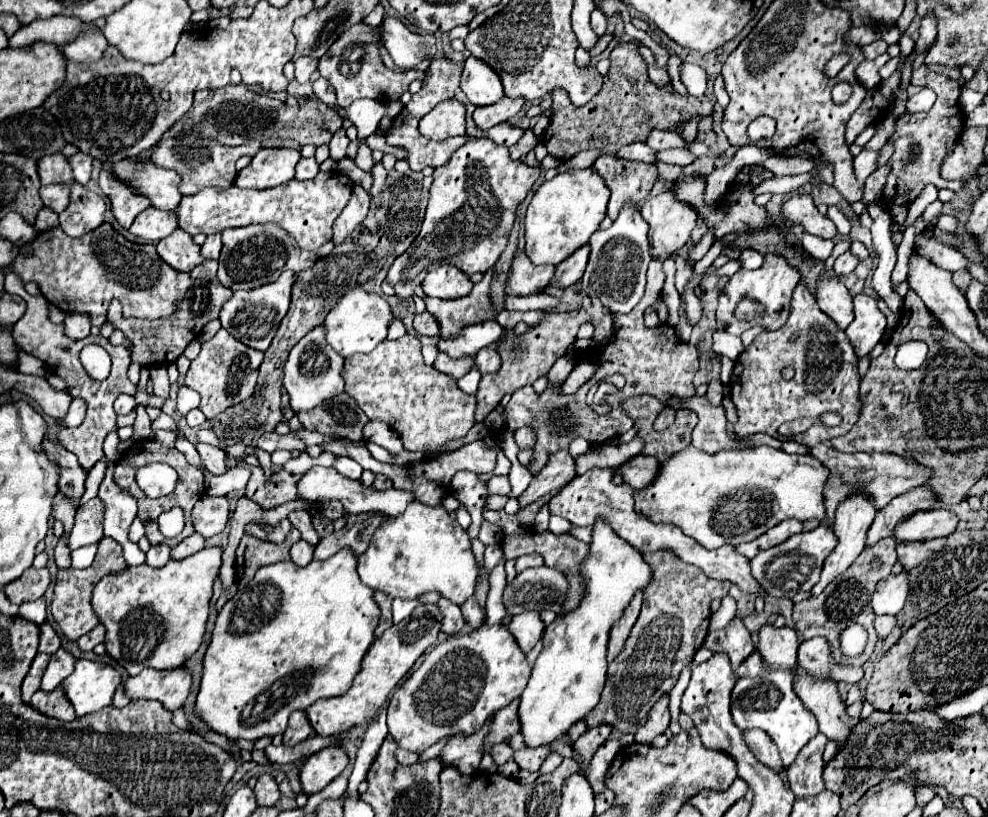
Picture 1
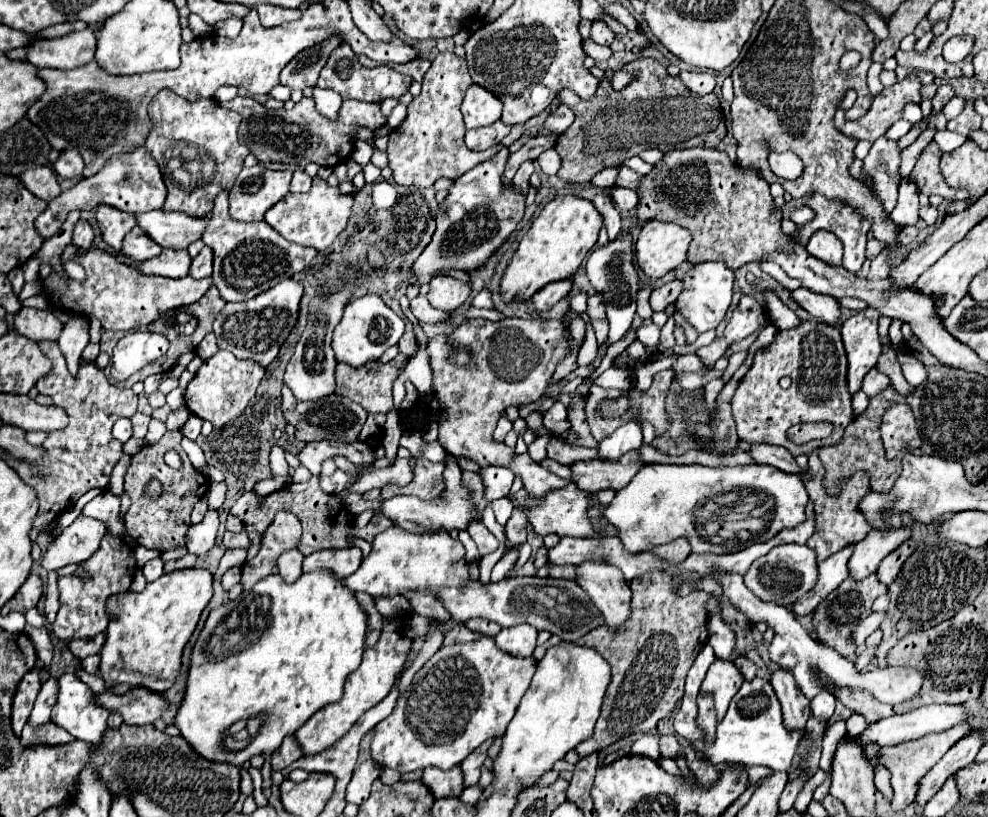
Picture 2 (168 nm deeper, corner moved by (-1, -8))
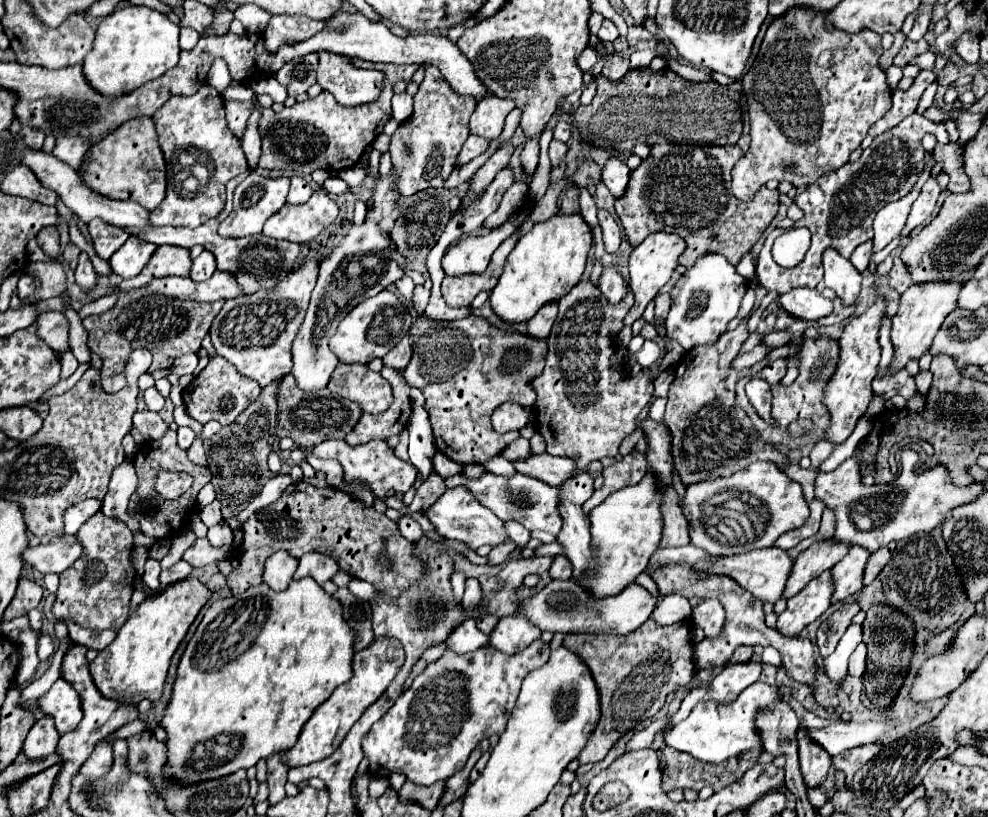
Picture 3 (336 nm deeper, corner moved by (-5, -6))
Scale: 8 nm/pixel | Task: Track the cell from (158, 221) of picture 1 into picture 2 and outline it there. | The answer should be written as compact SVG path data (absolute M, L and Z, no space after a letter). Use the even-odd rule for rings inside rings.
M134 226L126 238L124 238L124 244L122 244L122 254L130 256L134 262L144 262L144 260L150 260L154 256L158 256L162 252L162 248L158 244L154 244L144 232L142 228Z

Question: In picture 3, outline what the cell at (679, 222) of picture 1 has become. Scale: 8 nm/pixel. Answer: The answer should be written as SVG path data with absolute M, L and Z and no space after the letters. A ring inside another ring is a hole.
M654 232L650 234L642 244L638 244L632 254L630 254L630 290L636 296L634 306L630 308L630 312L626 314L624 324L630 324L634 320L638 320L646 308L646 304L658 294L658 290L670 280L672 272L678 266L678 258L680 254L686 250L686 242L678 236L678 234L666 234L666 232Z

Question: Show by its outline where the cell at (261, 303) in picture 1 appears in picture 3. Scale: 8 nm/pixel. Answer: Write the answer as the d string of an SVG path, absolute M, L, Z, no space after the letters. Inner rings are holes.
M308 260L278 282L278 286L270 292L226 300L210 326L210 338L216 354L232 362L244 376L258 380L260 386L288 374L292 370L292 342L304 322L316 276L318 264Z

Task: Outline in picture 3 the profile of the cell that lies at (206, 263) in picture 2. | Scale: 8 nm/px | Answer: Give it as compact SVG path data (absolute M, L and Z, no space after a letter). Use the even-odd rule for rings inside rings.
M204 250L198 258L194 258L194 264L192 264L192 272L190 272L190 278L196 280L196 282L202 282L206 278L210 278L216 270L216 260L214 260L214 254Z

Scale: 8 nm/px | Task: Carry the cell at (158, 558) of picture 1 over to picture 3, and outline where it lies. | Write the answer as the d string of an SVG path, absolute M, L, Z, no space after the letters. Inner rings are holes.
M148 558L148 560L146 560L146 568L144 568L142 578L144 578L144 582L148 584L148 588L158 590L158 588L160 588L160 580L158 580L158 578L160 578L160 562Z

